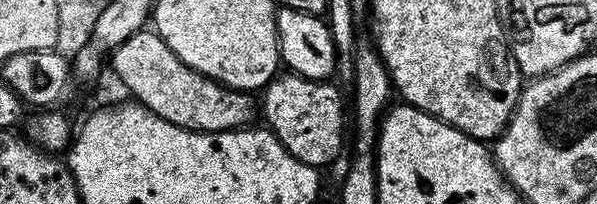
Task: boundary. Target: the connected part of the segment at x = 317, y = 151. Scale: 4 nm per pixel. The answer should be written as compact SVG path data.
M291 71L283 75L277 75L264 86L262 96L264 96L264 105L262 101L262 117L264 113L263 124L272 130L272 133L298 159L307 165L323 167L328 165L340 153L340 148L344 145L344 113L346 117L346 105L340 102L340 93L332 86L331 80L311 81L305 77L300 77L297 73Z

